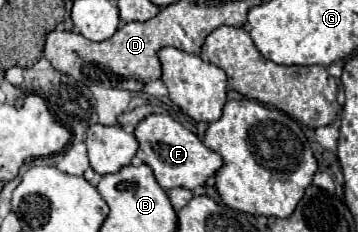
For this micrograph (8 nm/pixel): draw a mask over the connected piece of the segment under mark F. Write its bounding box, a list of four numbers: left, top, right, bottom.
[135,114,223,190]

